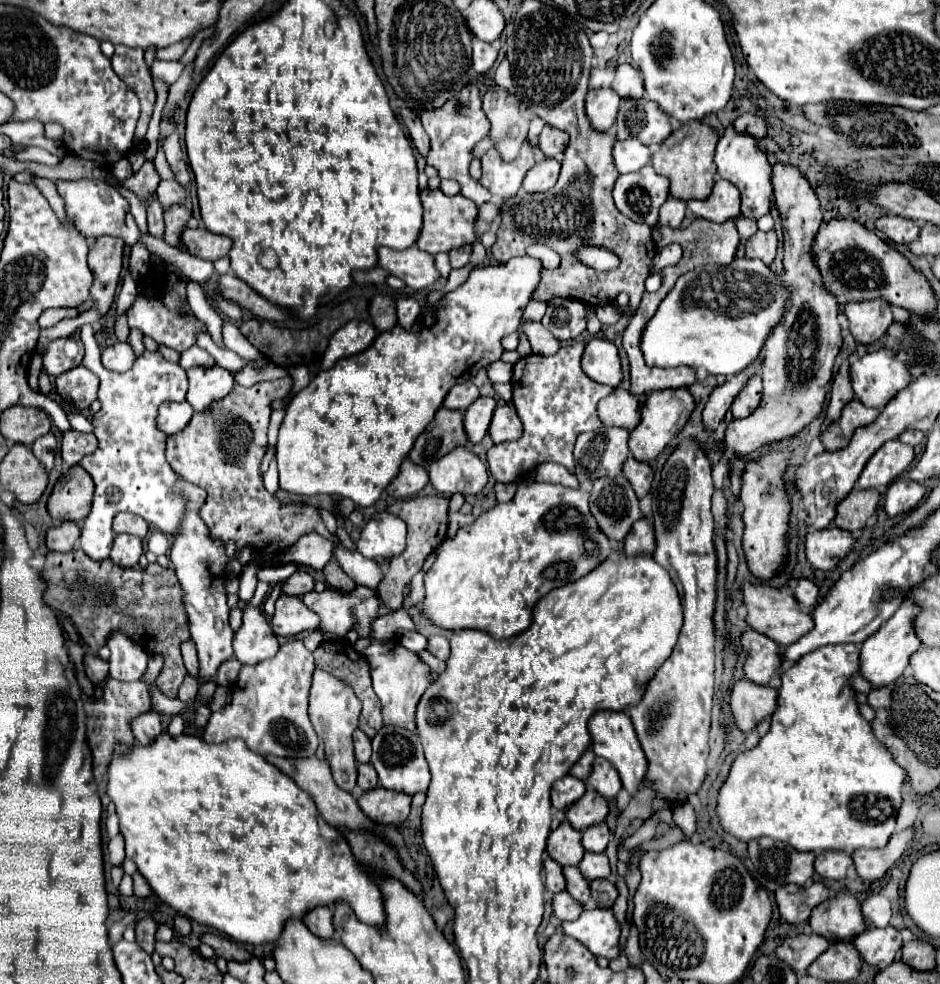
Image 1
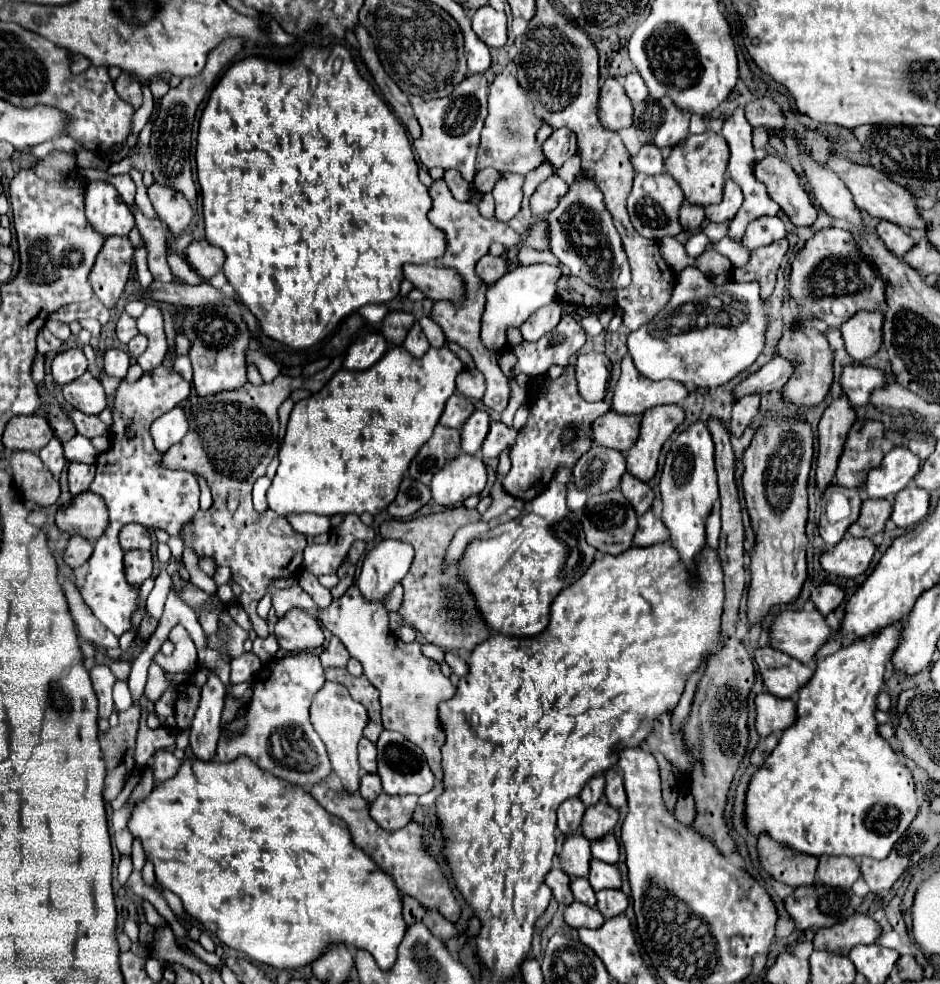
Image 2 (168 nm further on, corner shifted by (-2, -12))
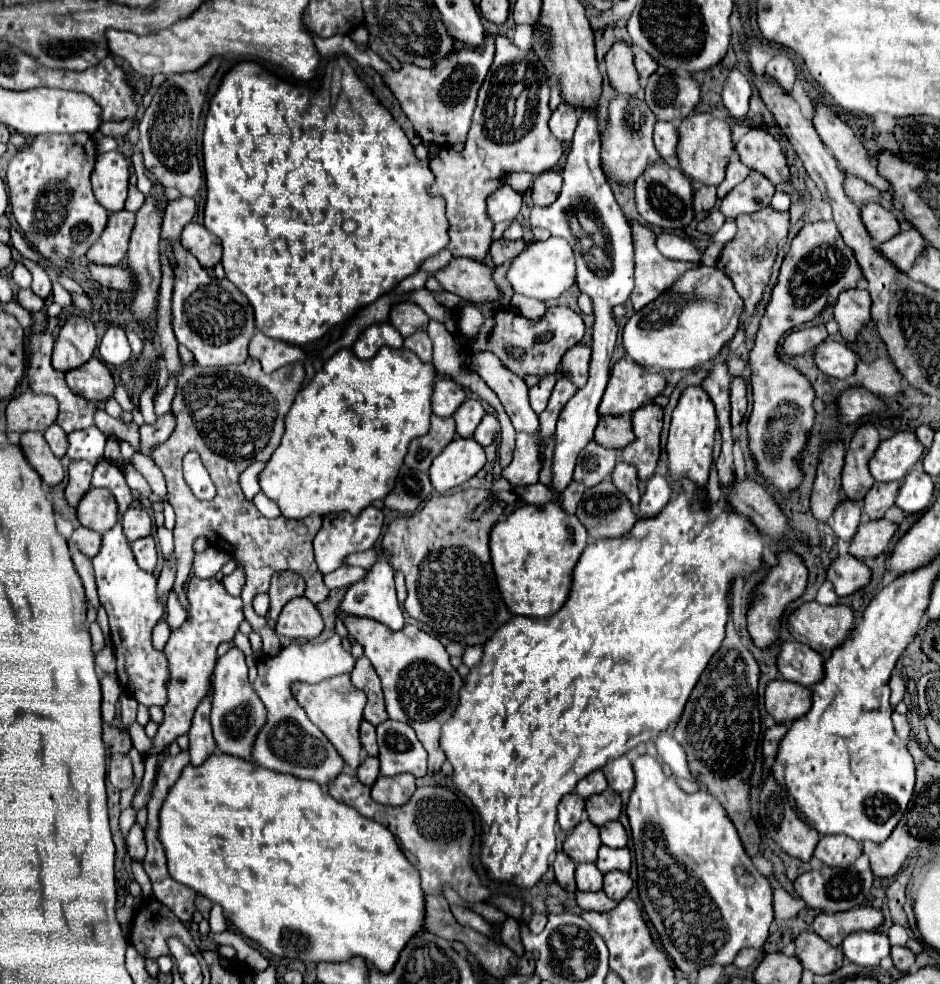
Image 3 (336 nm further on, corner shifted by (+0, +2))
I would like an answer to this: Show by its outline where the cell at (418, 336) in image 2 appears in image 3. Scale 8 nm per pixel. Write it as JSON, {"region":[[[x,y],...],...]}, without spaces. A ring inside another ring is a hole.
{"region":[[[415,332],[411,336],[405,338],[405,344],[403,344],[407,350],[415,352],[421,360],[431,360],[431,352],[433,352],[433,346],[431,346],[431,340],[427,336],[427,332]]]}

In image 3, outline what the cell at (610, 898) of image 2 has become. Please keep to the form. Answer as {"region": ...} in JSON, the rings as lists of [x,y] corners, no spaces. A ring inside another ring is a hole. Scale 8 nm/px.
{"region":[[[613,870],[613,872],[607,872],[605,874],[605,880],[603,880],[603,892],[613,898],[613,900],[623,900],[627,896],[627,892],[631,890],[633,886],[633,880],[625,874],[625,872],[619,872],[619,870]]]}

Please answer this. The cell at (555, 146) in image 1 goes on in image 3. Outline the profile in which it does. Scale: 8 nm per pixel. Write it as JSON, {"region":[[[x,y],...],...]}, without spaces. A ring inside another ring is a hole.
{"region":[[[559,104],[559,108],[553,112],[553,116],[549,120],[549,130],[559,142],[569,144],[575,128],[577,128],[577,120],[579,120],[579,114],[573,106]]]}

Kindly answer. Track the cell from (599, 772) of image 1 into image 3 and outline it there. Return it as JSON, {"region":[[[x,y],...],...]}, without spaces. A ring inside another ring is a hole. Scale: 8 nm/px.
{"region":[[[621,756],[619,760],[611,760],[605,768],[603,768],[605,776],[607,776],[607,782],[609,786],[615,790],[615,792],[629,792],[635,784],[635,776],[633,776],[633,768],[631,768],[631,762]]]}

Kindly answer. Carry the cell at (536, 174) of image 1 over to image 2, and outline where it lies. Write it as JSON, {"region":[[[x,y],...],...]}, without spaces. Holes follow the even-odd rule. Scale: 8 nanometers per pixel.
{"region":[[[557,174],[549,176],[537,186],[535,194],[531,196],[531,212],[535,216],[545,216],[551,210],[555,210],[557,202],[567,194],[567,188],[569,186]]]}

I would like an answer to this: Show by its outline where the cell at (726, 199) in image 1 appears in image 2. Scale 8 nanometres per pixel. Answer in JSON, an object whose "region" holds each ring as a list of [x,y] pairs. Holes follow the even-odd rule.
{"region":[[[727,180],[727,182],[725,182],[723,200],[721,200],[719,204],[711,204],[711,206],[705,208],[707,220],[709,220],[709,222],[725,222],[725,220],[735,218],[737,210],[741,208],[741,202],[743,202],[743,192],[741,192],[741,188],[739,188],[733,180]]]}

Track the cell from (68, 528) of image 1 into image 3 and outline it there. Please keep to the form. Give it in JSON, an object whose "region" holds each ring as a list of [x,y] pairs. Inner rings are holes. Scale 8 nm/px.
{"region":[[[79,526],[73,532],[73,536],[69,538],[69,544],[75,544],[79,552],[83,552],[89,558],[93,558],[99,552],[99,546],[101,546],[101,534],[95,532],[95,530]]]}

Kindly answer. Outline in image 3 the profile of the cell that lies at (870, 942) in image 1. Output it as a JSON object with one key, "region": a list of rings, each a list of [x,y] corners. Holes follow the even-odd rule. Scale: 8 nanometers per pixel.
{"region":[[[853,932],[843,940],[841,950],[853,964],[863,966],[863,968],[875,968],[875,966],[879,966],[881,958],[889,956],[891,946],[889,946],[889,938],[883,932]]]}

